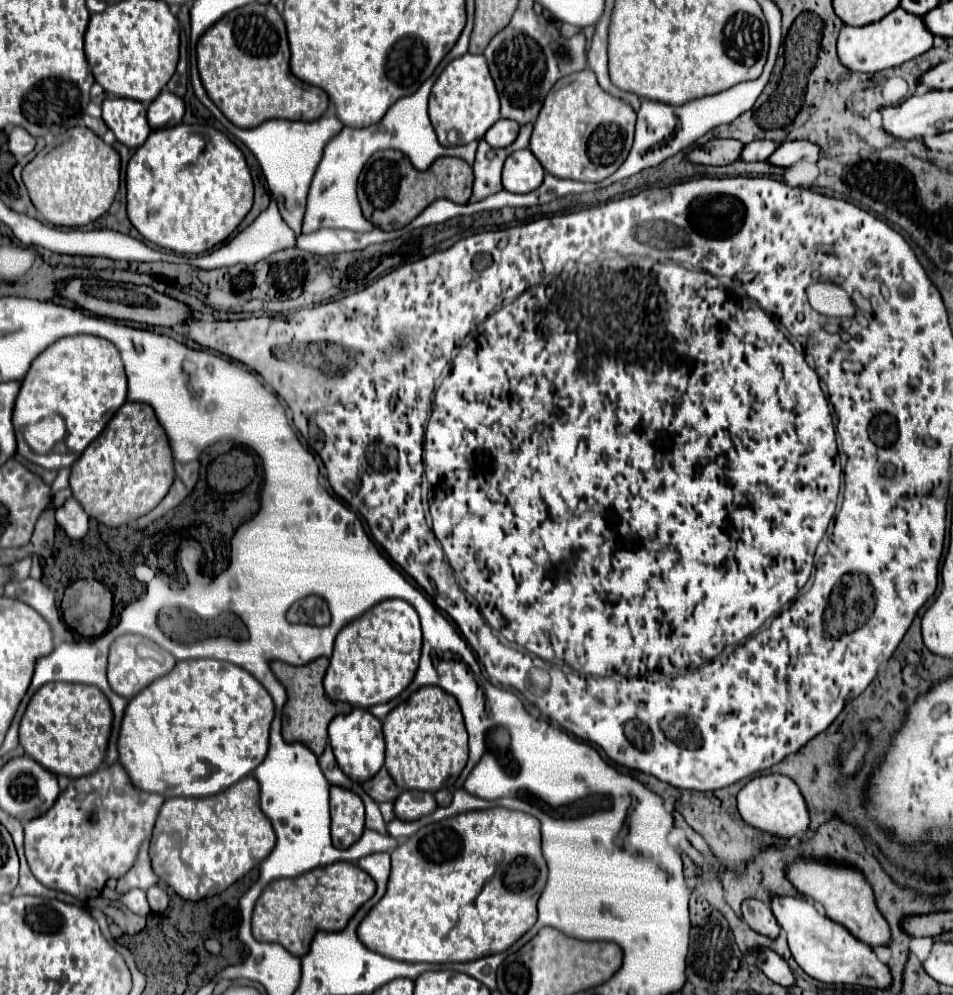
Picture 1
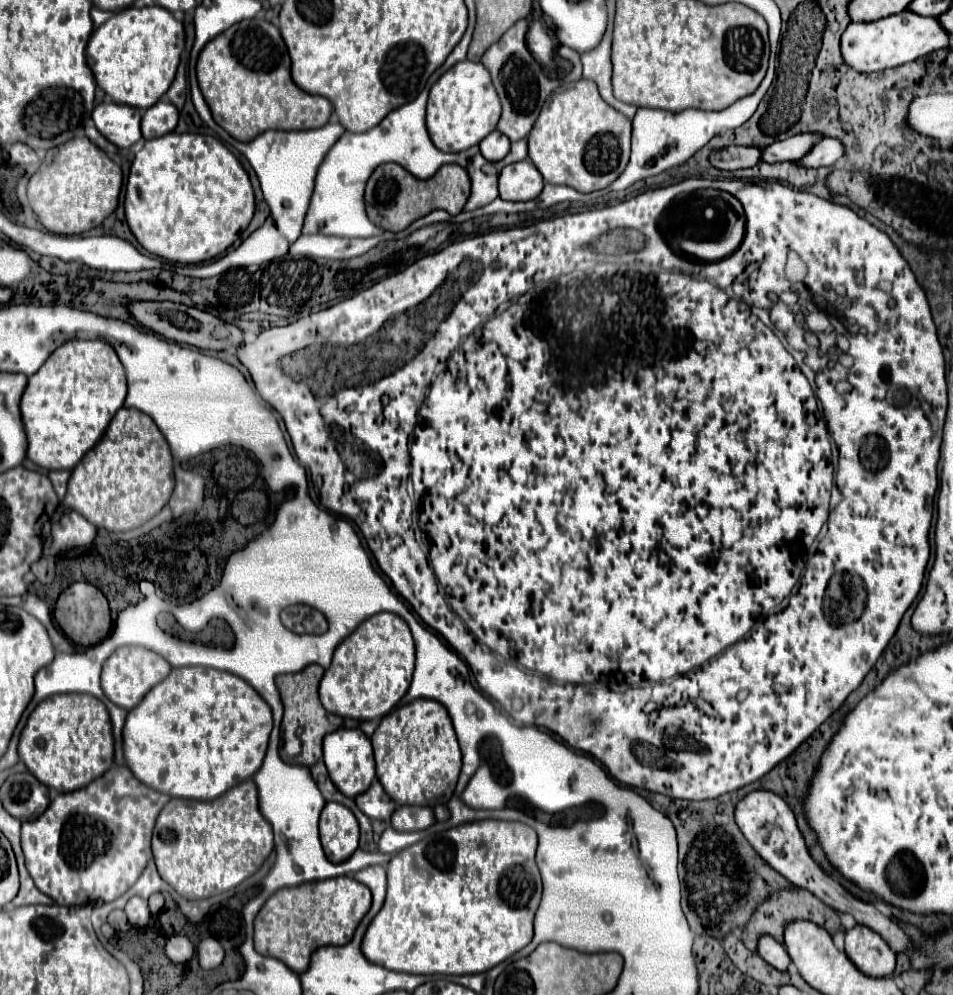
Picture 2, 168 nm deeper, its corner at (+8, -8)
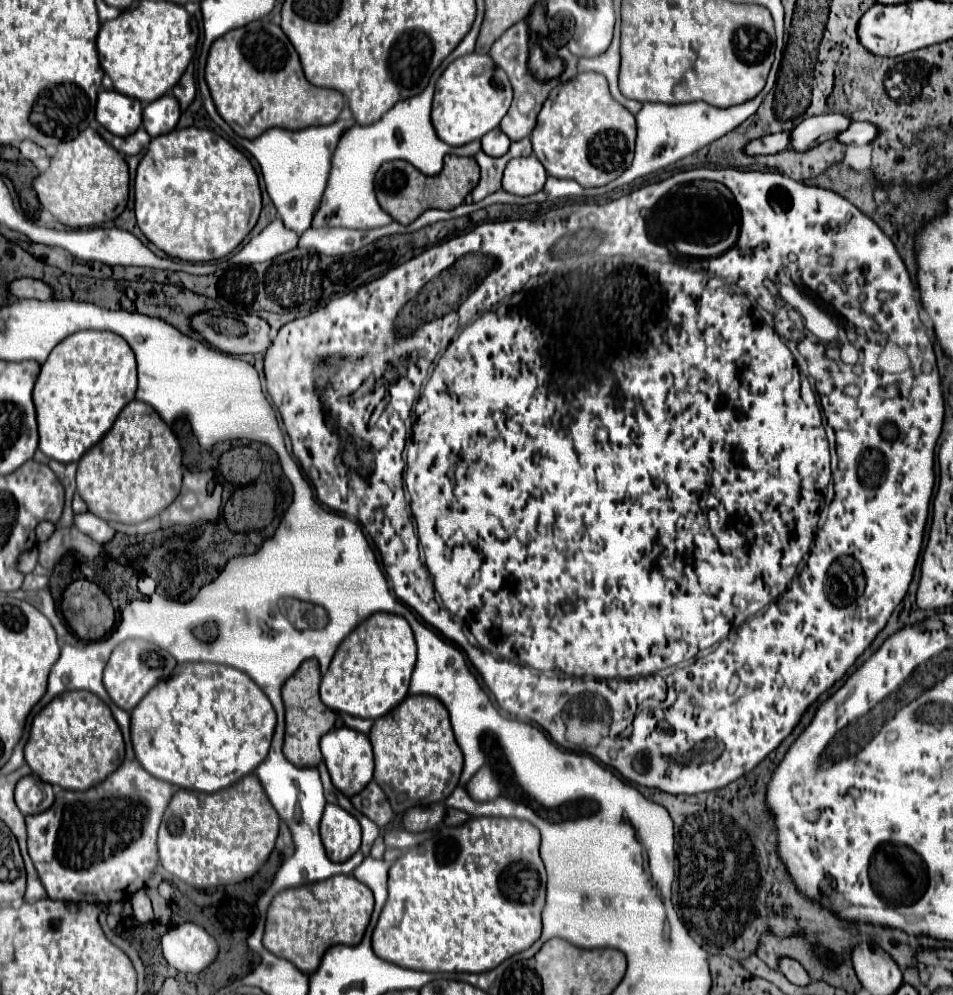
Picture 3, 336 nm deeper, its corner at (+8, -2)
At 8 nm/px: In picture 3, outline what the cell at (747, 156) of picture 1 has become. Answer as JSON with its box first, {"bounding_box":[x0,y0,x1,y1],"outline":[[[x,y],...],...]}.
{"bounding_box":[791,113,851,151],"outline":[[[829,113],[829,115],[817,115],[809,117],[809,121],[803,121],[797,125],[791,133],[791,147],[797,151],[807,151],[817,145],[821,145],[827,139],[835,139],[841,131],[845,131],[851,125],[851,119],[843,113]]]}

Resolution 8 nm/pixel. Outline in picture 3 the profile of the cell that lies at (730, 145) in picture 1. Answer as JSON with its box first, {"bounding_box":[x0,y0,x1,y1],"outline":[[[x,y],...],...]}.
{"bounding_box":[745,131,791,155],"outline":[[[783,131],[783,133],[775,133],[775,135],[755,139],[753,143],[749,143],[745,147],[745,153],[749,153],[749,155],[769,155],[769,153],[783,151],[789,145],[791,145],[791,131]]]}

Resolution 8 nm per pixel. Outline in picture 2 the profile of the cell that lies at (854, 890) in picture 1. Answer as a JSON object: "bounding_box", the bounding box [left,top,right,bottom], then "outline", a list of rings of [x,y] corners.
{"bounding_box":[845,925,895,977],"outline":[[[855,925],[845,931],[847,957],[871,977],[889,977],[895,969],[895,953],[879,933],[865,925]]]}

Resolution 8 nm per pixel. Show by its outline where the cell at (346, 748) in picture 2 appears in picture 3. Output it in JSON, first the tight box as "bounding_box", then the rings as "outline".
{"bounding_box":[321,727,374,797],"outline":[[[349,727],[333,729],[333,731],[329,731],[327,735],[321,737],[321,753],[323,753],[323,761],[329,769],[333,785],[345,797],[357,795],[373,779],[374,757],[371,741],[369,741],[367,735],[363,735],[359,731],[353,731]]]}

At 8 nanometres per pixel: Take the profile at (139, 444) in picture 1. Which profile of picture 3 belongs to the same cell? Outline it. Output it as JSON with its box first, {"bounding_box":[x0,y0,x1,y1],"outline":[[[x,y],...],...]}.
{"bounding_box":[77,399,183,523],"outline":[[[135,399],[127,403],[125,409],[119,413],[113,429],[79,459],[77,491],[93,515],[115,523],[141,523],[159,515],[175,501],[175,497],[181,491],[181,479],[183,479],[181,465],[183,465],[183,453],[175,433],[151,405],[145,405],[143,401]]]}

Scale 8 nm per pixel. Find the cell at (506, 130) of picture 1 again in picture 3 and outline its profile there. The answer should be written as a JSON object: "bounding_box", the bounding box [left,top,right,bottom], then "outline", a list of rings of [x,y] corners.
{"bounding_box":[481,129,509,157],"outline":[[[497,129],[497,131],[489,131],[489,135],[485,135],[485,139],[481,139],[481,145],[483,145],[483,151],[491,157],[501,157],[509,151],[509,137]]]}

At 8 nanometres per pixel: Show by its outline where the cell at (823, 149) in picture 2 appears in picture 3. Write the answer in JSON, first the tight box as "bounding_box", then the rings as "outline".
{"bounding_box":[837,123,879,145],"outline":[[[853,123],[847,131],[843,131],[837,139],[847,145],[869,145],[879,135],[879,129],[873,123]]]}

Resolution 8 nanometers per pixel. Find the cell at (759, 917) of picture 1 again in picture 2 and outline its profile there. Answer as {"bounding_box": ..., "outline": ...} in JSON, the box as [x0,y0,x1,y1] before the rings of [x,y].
{"bounding_box":[757,935,789,969],"outline":[[[761,935],[759,937],[759,941],[757,941],[757,953],[769,963],[769,965],[773,965],[775,969],[787,969],[787,965],[789,965],[789,955],[785,953],[785,947],[777,941],[777,939],[773,939],[771,935]]]}

